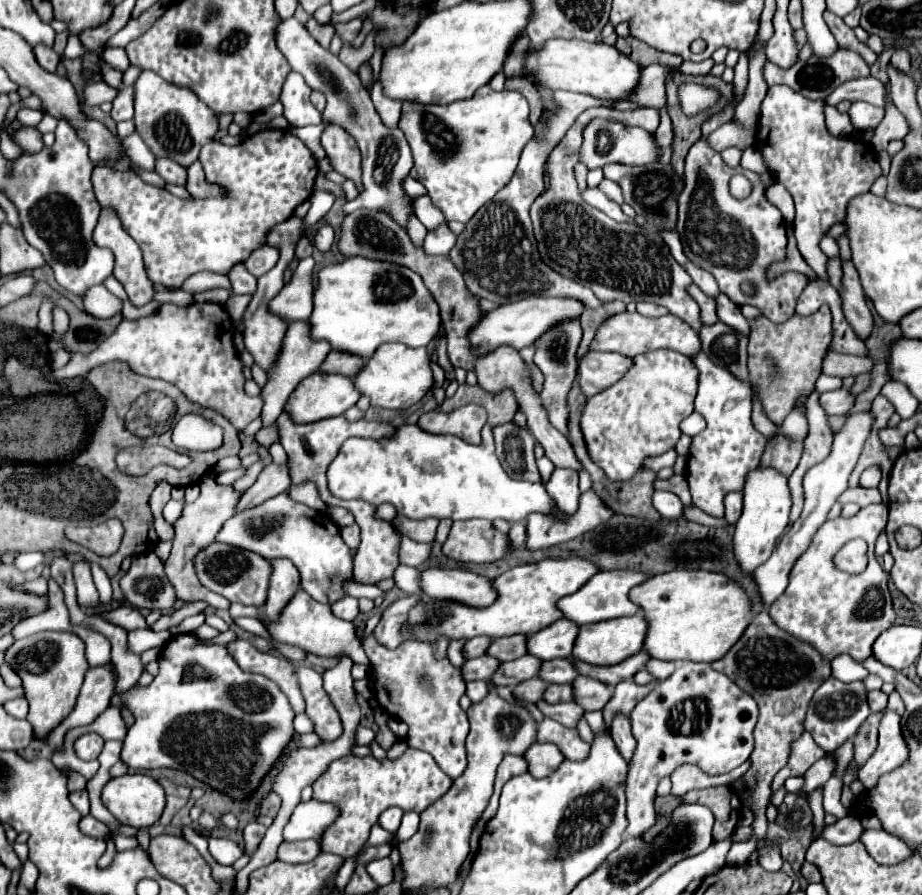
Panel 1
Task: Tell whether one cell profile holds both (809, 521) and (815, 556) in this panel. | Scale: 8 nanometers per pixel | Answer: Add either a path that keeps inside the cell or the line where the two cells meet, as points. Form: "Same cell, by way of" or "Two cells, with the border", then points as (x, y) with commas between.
Two cells, with the border (768, 608), (784, 593), (786, 587), (788, 587), (792, 567), (798, 562), (799, 556), (802, 556), (808, 550), (814, 535), (827, 520)

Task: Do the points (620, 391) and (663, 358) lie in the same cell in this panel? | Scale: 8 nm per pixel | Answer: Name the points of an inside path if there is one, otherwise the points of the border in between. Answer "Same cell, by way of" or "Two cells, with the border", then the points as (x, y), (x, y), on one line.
Same cell, by way of (644, 377)

